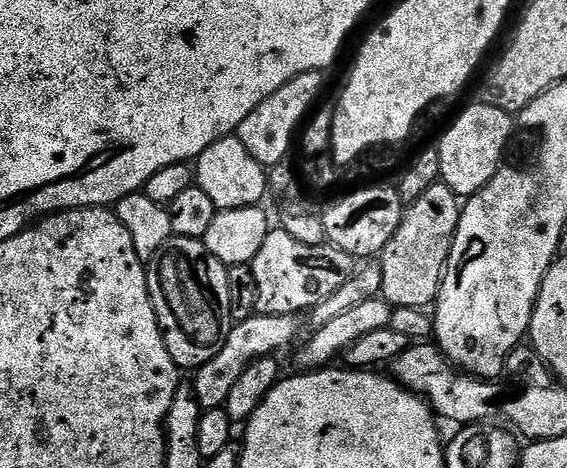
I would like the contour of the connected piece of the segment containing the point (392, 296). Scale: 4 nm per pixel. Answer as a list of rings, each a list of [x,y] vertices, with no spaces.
[[[439,181],[420,200],[409,203],[402,211],[400,228],[388,240],[382,249],[380,265],[382,268],[381,298],[397,308],[433,307],[438,301],[442,274],[446,270],[446,261],[458,231],[458,221],[462,215],[462,206],[458,195],[454,194]]]

